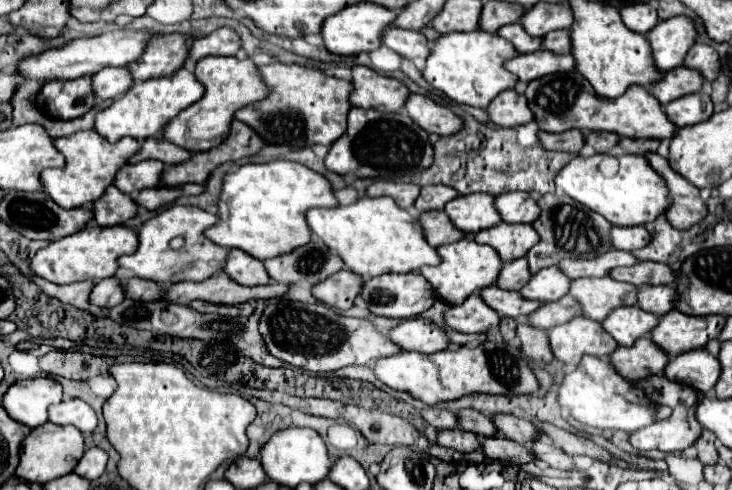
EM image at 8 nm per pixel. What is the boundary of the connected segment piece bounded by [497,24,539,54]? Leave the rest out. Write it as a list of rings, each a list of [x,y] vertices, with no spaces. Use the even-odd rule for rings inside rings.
[[[507,24],[507,26],[499,28],[497,34],[499,34],[501,38],[509,40],[509,42],[515,46],[515,50],[517,50],[519,54],[539,50],[539,38],[529,36],[529,34],[523,30],[521,24]]]

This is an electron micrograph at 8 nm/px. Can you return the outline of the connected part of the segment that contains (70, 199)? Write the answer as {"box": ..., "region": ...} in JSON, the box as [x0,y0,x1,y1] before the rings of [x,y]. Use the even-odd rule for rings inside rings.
{"box":[41,130,139,208],"region":[[[81,130],[71,136],[61,136],[53,140],[55,148],[65,156],[63,168],[47,168],[41,172],[41,190],[49,194],[59,206],[63,208],[77,208],[87,206],[95,196],[103,194],[103,188],[113,182],[113,176],[119,166],[127,162],[127,156],[135,152],[139,142],[135,138],[121,138],[119,142],[111,144],[103,140],[95,130]]]}

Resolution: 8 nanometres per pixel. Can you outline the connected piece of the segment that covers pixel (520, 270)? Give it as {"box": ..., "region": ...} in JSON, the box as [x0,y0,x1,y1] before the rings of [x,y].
{"box":[495,258,531,290],"region":[[[517,258],[513,262],[503,264],[495,286],[503,288],[503,290],[519,290],[523,284],[527,284],[529,278],[531,278],[531,274],[529,274],[529,268],[527,268],[527,260]]]}

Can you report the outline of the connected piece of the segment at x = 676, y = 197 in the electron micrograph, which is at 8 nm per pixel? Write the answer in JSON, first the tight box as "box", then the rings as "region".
{"box":[645,152,707,230],"region":[[[647,152],[645,158],[667,184],[667,190],[669,190],[669,208],[665,212],[667,220],[679,230],[697,224],[707,212],[705,202],[699,198],[699,190],[683,176],[673,172],[667,160],[661,158],[657,152]]]}

